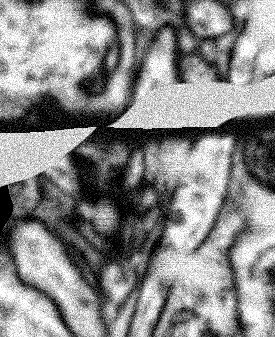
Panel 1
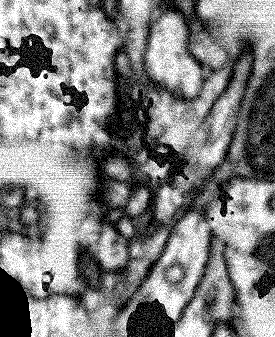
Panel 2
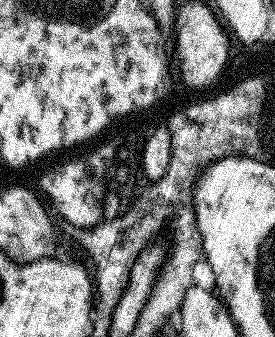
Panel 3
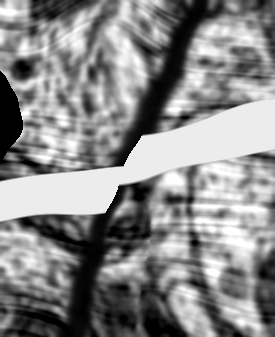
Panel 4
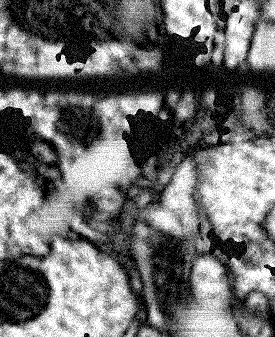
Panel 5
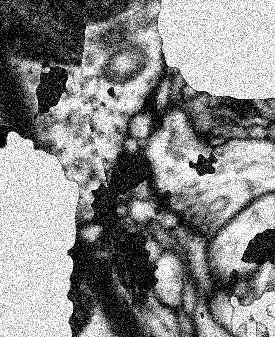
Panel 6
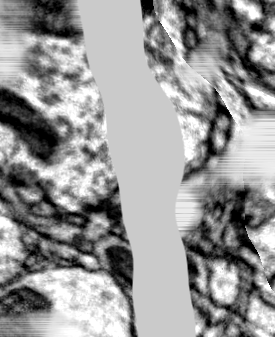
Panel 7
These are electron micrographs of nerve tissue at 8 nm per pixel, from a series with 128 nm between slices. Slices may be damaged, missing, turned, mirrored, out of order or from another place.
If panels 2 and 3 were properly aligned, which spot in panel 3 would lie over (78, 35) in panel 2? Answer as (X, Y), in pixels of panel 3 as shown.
(98, 55)

